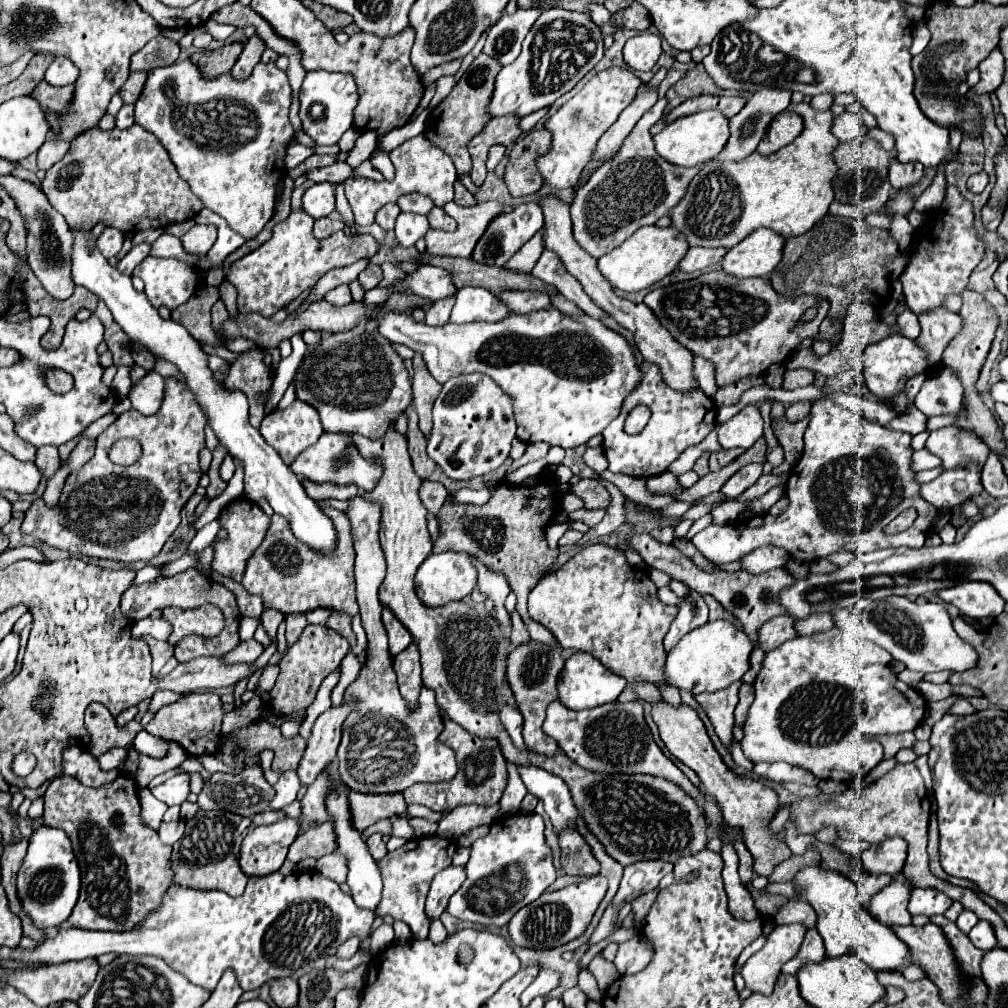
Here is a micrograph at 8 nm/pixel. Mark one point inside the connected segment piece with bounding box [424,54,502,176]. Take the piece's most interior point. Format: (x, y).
(455, 121)

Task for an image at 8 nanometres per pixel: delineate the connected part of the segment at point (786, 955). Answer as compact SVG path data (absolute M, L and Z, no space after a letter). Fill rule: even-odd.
M804 924L776 926L766 938L766 944L748 958L740 972L746 982L746 988L766 996L772 994L782 964L788 962L798 952L804 934L806 934Z

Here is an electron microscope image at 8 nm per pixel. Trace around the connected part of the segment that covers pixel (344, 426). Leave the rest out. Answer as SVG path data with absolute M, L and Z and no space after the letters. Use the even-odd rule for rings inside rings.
M394 290L380 306L376 316L362 318L352 330L322 336L322 340L302 358L294 376L296 398L312 404L320 414L324 432L360 434L382 438L396 418L412 404L412 382L404 360L392 350L392 344L376 332L378 318L386 312L408 314L414 308L426 310L432 300Z

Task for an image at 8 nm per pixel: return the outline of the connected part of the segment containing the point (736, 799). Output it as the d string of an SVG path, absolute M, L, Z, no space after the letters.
M660 702L656 706L652 706L652 718L660 728L660 738L664 740L666 748L680 760L684 762L688 768L692 768L700 782L706 788L706 794L710 794L712 798L716 798L718 806L724 812L724 820L728 826L732 828L740 828L742 832L742 840L746 844L746 848L750 850L752 858L754 858L754 872L758 876L768 878L772 874L772 870L784 862L786 858L792 856L790 848L784 842L782 834L776 834L770 830L770 822L774 820L780 802L778 802L778 794L768 788L766 784L762 784L760 780L752 780L748 776L738 776L734 774L720 758L720 754L716 752L712 740L706 734L704 722L698 718L696 710L688 708L686 704L682 704L680 708L674 708L666 702Z

